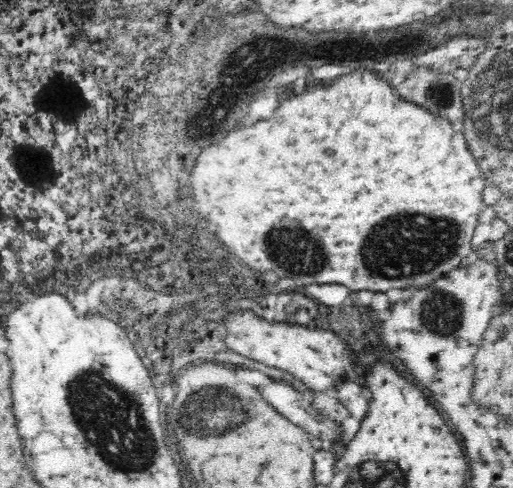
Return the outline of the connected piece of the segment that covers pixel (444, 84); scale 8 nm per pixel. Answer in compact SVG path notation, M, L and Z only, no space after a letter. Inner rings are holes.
M416 64L406 77L402 77L402 82L394 91L404 101L420 105L430 113L454 123L463 122L460 86L461 81L452 72L440 72Z

